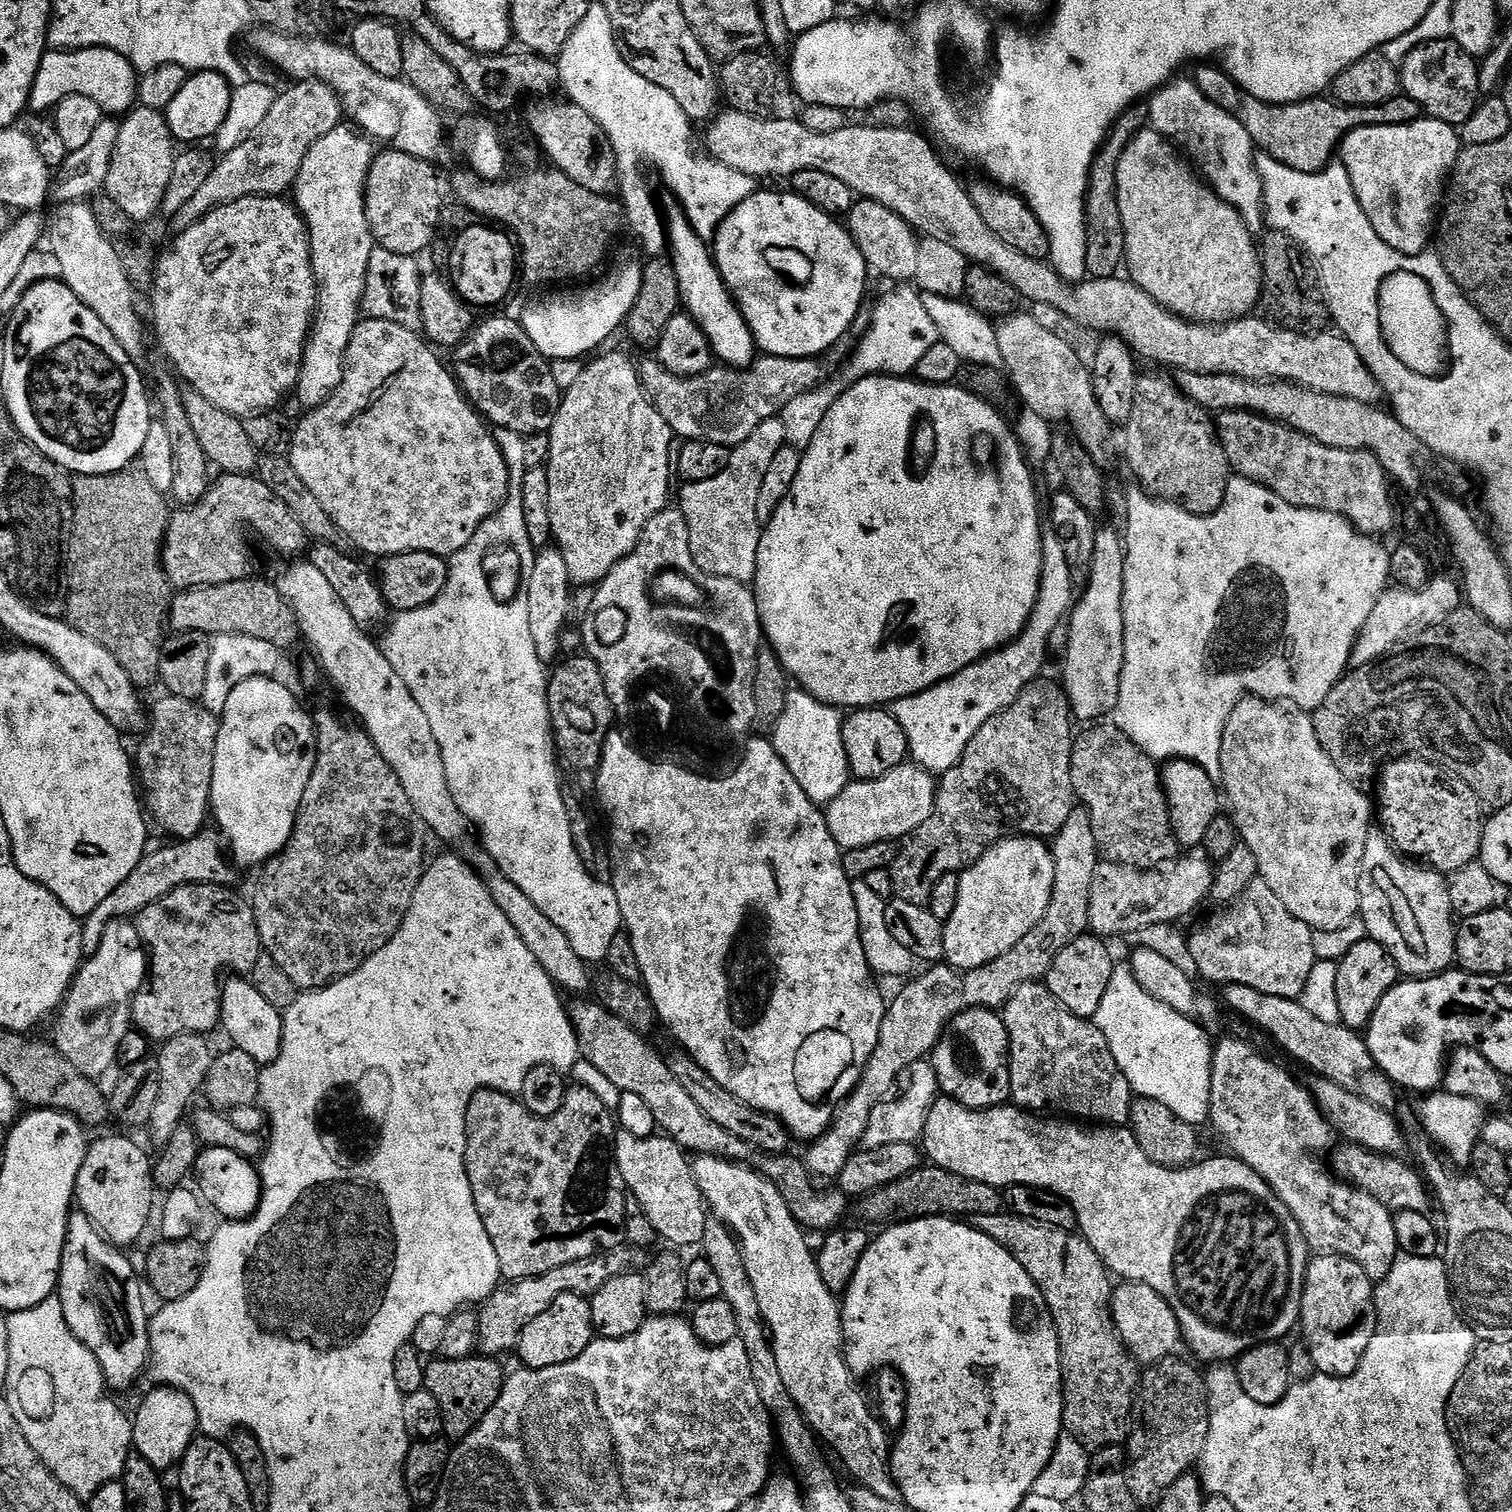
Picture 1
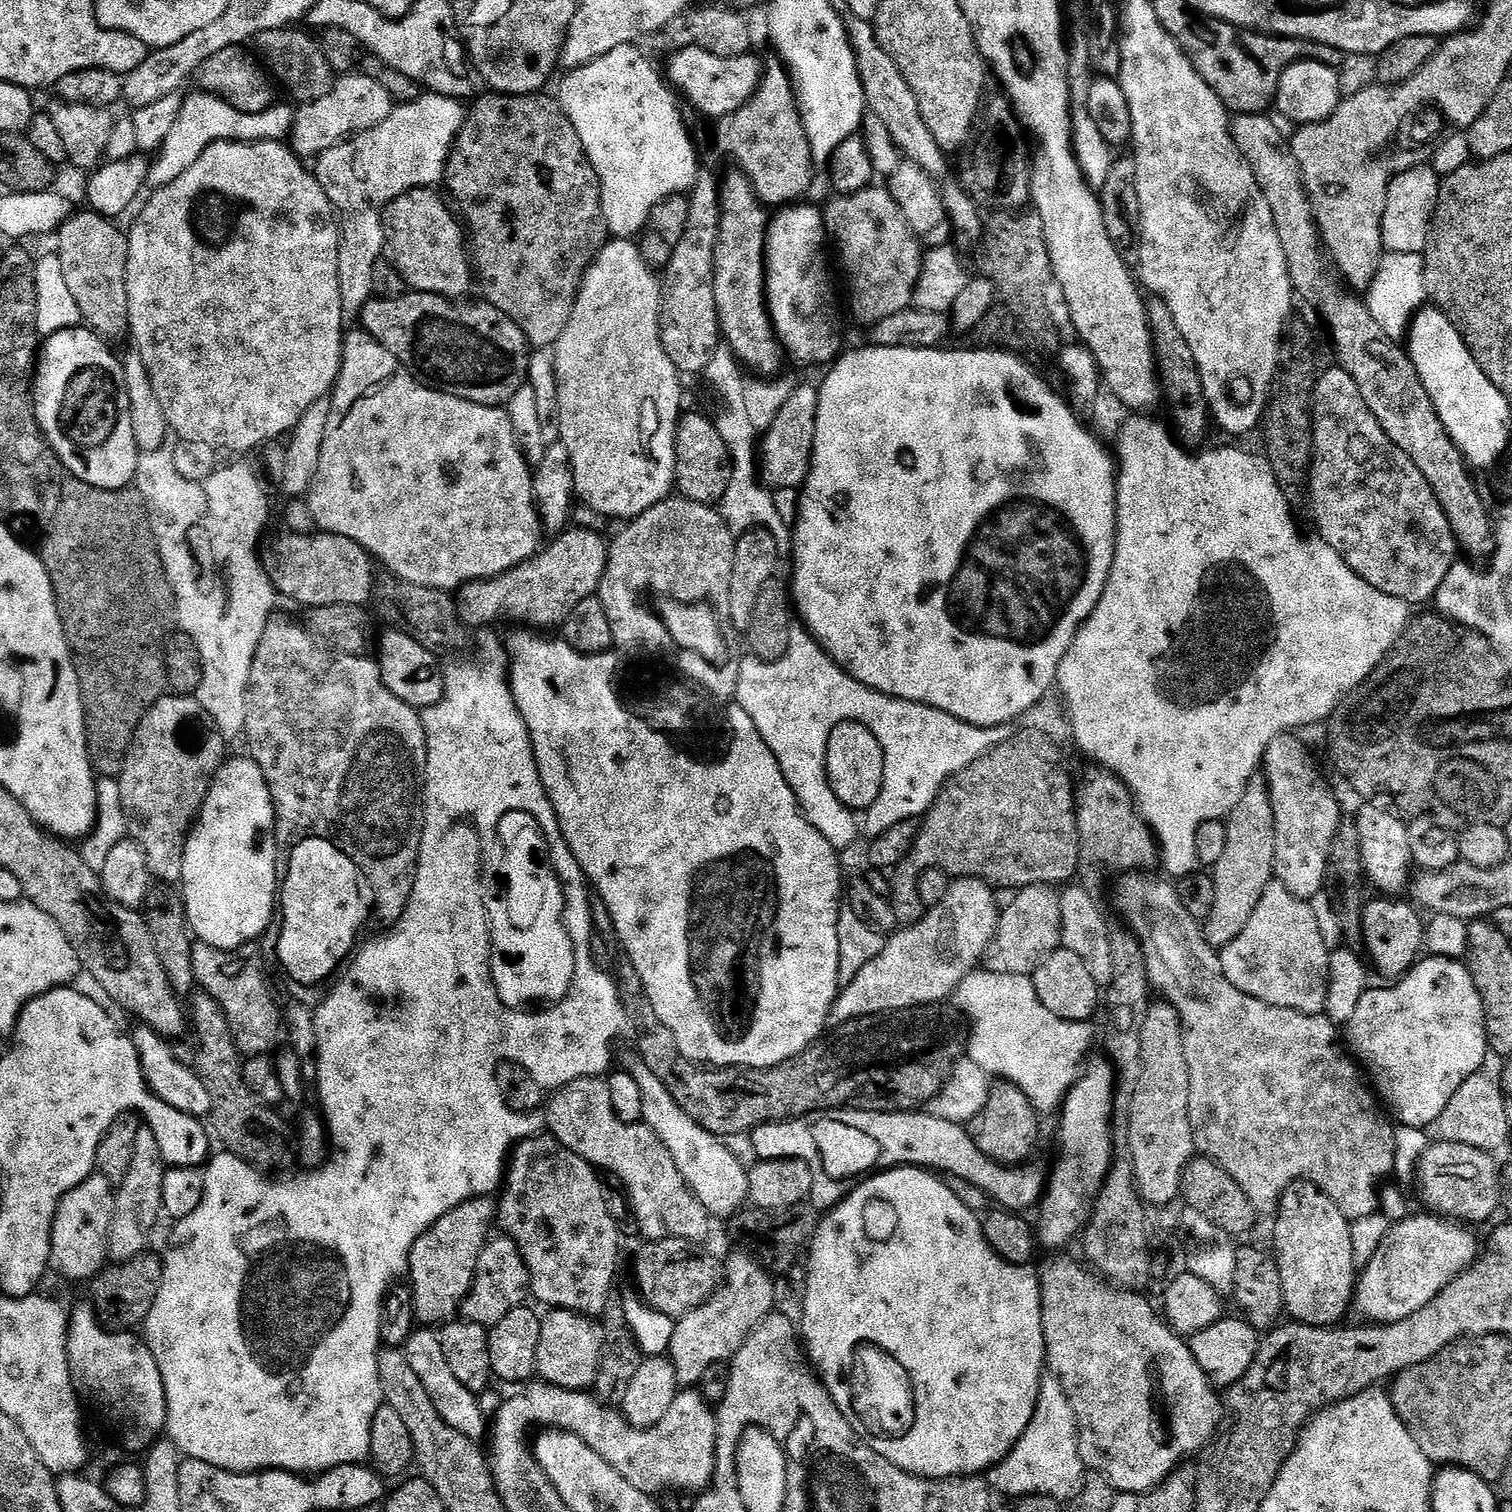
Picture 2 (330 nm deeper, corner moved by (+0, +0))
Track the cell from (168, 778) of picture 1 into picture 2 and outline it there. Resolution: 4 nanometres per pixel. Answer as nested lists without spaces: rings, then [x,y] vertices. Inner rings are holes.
[[[191,695],[159,700],[141,718],[132,771],[118,779],[121,804],[128,820],[127,835],[142,846],[151,879],[156,882],[180,880],[184,843],[200,815],[212,777],[221,766],[222,756],[216,752],[204,752],[200,756],[204,740],[196,736],[196,732],[210,728],[207,719],[196,717],[201,712],[199,703]]]

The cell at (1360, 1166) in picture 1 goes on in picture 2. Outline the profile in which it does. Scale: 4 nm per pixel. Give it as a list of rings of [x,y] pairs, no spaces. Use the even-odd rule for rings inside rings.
[[[1432,1142],[1420,1158],[1419,1167],[1415,1172],[1415,1187],[1420,1187],[1420,1196],[1429,1213],[1463,1222],[1468,1226],[1484,1224],[1500,1208],[1500,1168],[1492,1161],[1487,1152],[1474,1146],[1462,1146],[1447,1142]]]

